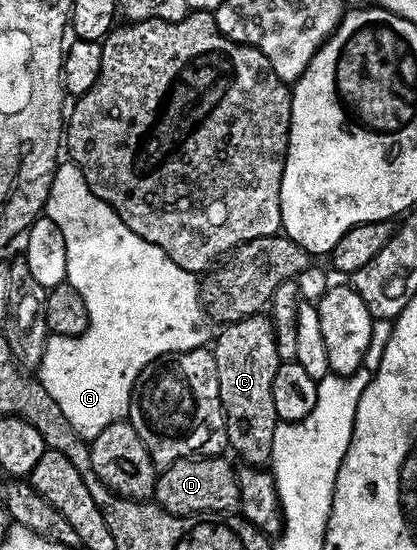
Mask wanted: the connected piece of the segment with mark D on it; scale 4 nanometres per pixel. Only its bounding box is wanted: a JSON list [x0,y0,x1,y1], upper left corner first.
[153,455,240,516]

